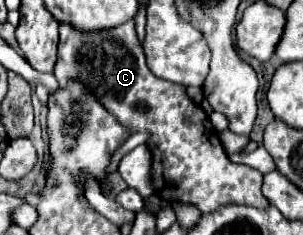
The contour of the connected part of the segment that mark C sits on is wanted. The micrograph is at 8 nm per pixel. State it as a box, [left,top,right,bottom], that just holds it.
[54,21,268,213]

